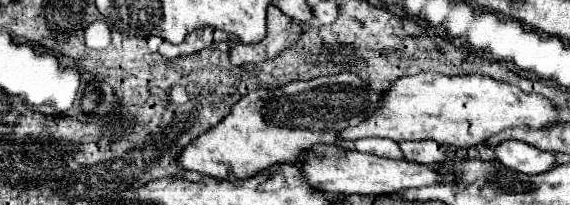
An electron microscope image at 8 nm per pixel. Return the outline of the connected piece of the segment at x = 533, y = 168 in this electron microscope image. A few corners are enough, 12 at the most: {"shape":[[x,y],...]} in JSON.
{"shape":[[504,141],[496,159],[512,171],[538,175],[554,155],[522,141]]}

